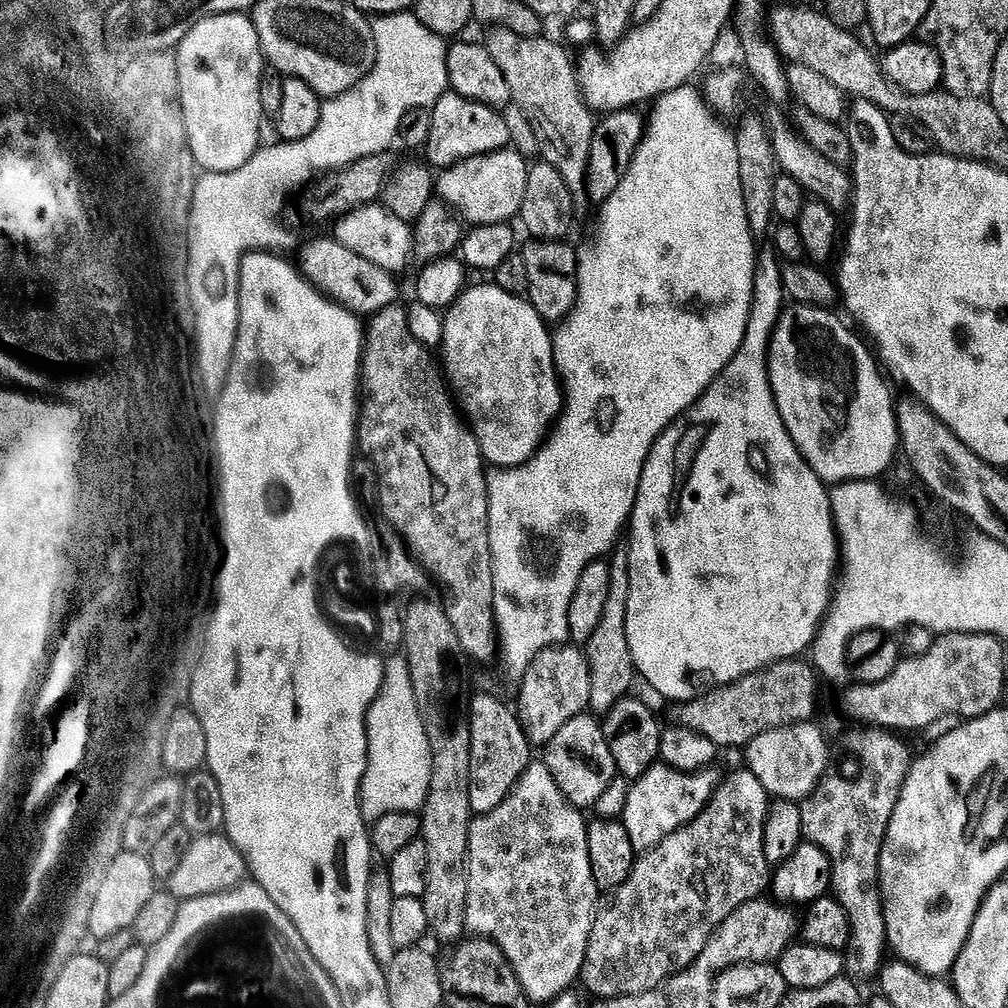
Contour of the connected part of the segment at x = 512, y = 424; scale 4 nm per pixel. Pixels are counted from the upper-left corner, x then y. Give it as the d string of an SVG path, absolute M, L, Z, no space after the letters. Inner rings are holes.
M480 284L474 287L473 285L467 287L460 297L450 305L443 317L443 326L443 340L440 347L443 362L441 362L442 370L461 413L469 422L473 437L478 441L478 448L482 453L483 459L487 461L489 465L500 464L496 466L504 470L528 463L528 461L536 455L536 449L539 448L542 443L541 437L533 436L534 432L544 432L543 434L549 433L553 424L559 419L564 407L562 385L559 379L559 372L556 370L556 359L553 356L554 338L549 325L543 321L527 299L523 297L518 298L494 284ZM508 438L521 438L520 444L504 444L507 442Z

